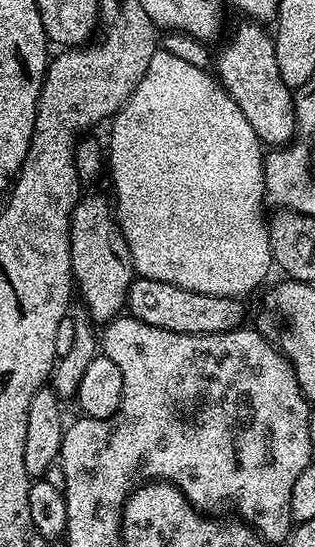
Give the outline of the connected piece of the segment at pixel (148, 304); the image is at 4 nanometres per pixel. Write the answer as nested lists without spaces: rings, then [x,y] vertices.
[[[136,278],[130,284],[130,293],[126,295],[126,308],[129,315],[134,319],[144,322],[148,326],[156,326],[164,330],[172,330],[176,334],[216,334],[217,332],[231,332],[233,328],[243,327],[241,299],[233,296],[209,296],[200,294],[192,290],[184,290],[175,284],[160,282],[159,280],[148,280],[145,278]]]

